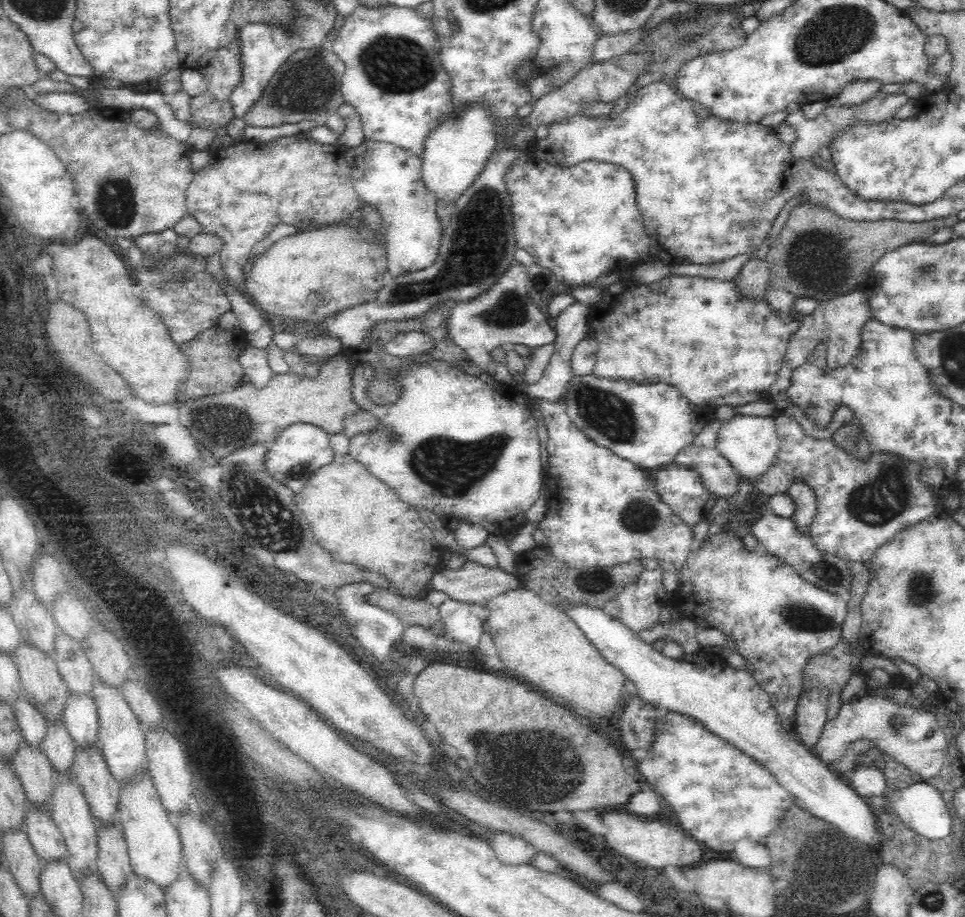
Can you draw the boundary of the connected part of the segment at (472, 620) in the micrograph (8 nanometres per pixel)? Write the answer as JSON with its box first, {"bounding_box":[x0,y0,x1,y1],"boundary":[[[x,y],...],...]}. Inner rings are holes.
{"bounding_box":[438,598,484,650],"boundary":[[[446,598],[438,606],[440,618],[444,622],[444,638],[464,644],[466,650],[474,650],[480,646],[480,638],[484,634],[484,624],[478,616],[470,612],[470,604],[458,598]]]}

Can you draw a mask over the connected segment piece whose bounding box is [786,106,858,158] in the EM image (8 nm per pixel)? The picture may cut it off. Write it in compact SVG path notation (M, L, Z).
M824 106L818 110L814 118L806 114L806 110L796 110L788 116L786 124L794 126L798 132L798 140L794 142L794 156L812 158L816 152L824 152L832 140L832 134L852 122L856 110L836 110Z

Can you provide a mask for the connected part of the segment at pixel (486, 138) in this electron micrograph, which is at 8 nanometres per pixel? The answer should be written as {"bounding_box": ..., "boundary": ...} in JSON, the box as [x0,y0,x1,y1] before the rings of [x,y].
{"bounding_box":[422,108,500,198],"boundary":[[[470,108],[470,110],[458,110],[460,116],[456,120],[444,122],[436,132],[434,138],[430,138],[430,146],[426,146],[426,154],[422,160],[426,162],[426,184],[430,184],[432,190],[438,192],[440,198],[446,196],[458,196],[470,186],[478,174],[484,168],[484,162],[488,156],[500,146],[500,140],[496,140],[494,122],[482,114],[482,110]]]}

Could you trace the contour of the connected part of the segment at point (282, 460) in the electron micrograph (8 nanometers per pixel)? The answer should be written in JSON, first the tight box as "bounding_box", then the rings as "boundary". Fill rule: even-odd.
{"bounding_box":[268,422,336,492],"boundary":[[[296,422],[292,426],[288,426],[280,438],[270,444],[270,456],[268,456],[268,464],[272,474],[282,480],[284,484],[288,484],[294,492],[300,492],[304,488],[304,484],[312,478],[312,474],[316,470],[320,470],[322,466],[334,462],[336,452],[330,444],[330,436],[324,428],[320,426],[312,426],[312,424],[304,424],[304,422]]]}

